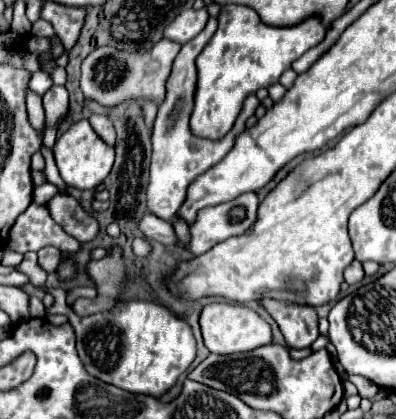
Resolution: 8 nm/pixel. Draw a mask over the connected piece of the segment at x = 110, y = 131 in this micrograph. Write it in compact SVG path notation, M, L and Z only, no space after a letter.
M90 116L90 124L94 128L94 132L108 144L114 146L116 144L116 130L112 126L112 122L106 116Z

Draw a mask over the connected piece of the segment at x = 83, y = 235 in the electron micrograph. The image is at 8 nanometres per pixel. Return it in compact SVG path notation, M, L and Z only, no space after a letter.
M56 194L46 202L52 218L64 232L74 236L78 242L88 242L98 232L98 222L84 212L84 208L68 194Z

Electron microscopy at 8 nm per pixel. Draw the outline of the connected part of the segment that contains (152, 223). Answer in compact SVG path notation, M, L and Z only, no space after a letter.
M148 214L148 216L142 218L140 230L142 230L142 234L146 238L156 240L156 242L160 242L164 246L178 244L178 238L176 238L176 232L174 232L172 222L166 222L166 220L162 220L162 218L154 216L154 214Z

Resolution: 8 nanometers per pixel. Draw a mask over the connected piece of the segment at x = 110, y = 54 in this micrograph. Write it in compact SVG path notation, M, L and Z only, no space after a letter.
M160 40L148 52L126 52L112 46L100 46L82 62L80 90L88 100L94 100L104 108L116 108L116 104L122 104L126 100L152 100L156 106L160 106L166 96L164 84L170 76L170 68L178 52L180 44L172 40Z

